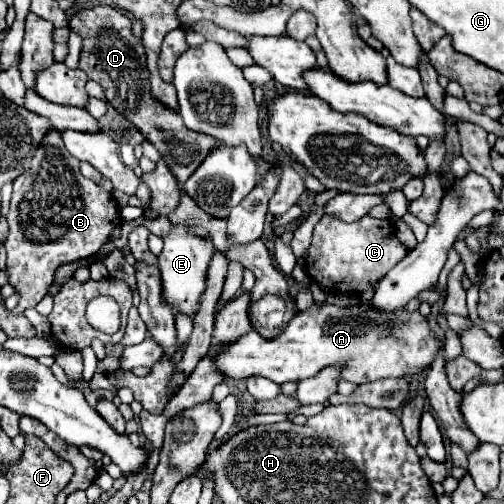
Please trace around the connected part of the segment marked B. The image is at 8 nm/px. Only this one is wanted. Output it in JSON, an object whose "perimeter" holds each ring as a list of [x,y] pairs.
{"perimeter":[[[51,129],[47,131],[43,143],[35,151],[29,171],[15,179],[7,221],[9,221],[9,239],[5,241],[7,283],[15,289],[17,295],[23,295],[23,301],[19,301],[17,307],[11,311],[13,315],[19,315],[27,307],[35,307],[47,295],[47,289],[53,283],[57,267],[95,255],[99,247],[109,239],[121,217],[113,195],[103,191],[99,185],[95,185],[91,179],[79,173],[79,161],[65,149],[61,131]]]}

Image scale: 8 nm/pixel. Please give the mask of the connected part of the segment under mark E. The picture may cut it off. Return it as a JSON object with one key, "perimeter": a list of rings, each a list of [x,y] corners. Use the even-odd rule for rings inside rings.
{"perimeter":[[[173,225],[163,239],[163,251],[157,255],[157,267],[161,271],[161,301],[173,307],[177,313],[195,319],[199,311],[199,301],[205,291],[205,277],[211,255],[215,255],[215,247],[209,239],[199,237],[189,231],[189,225]]]}

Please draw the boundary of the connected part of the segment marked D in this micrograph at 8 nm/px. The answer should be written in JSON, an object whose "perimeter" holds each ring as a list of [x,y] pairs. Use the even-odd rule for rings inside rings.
{"perimeter":[[[99,5],[73,15],[69,27],[83,37],[79,69],[83,69],[93,81],[105,87],[107,101],[131,123],[135,123],[139,131],[145,135],[145,139],[149,139],[159,149],[171,173],[179,181],[187,181],[195,173],[195,167],[199,167],[199,163],[203,163],[203,159],[215,147],[219,147],[219,141],[215,141],[209,135],[199,135],[187,129],[183,119],[179,119],[179,113],[163,107],[159,101],[151,97],[145,49],[135,39],[129,17],[115,7]]]}

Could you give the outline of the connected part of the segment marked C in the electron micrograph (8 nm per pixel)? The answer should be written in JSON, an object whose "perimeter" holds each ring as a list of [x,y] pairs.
{"perimeter":[[[324,214],[314,227],[311,245],[305,255],[305,267],[311,281],[327,287],[331,293],[357,295],[375,289],[375,283],[407,255],[405,247],[393,233],[389,219],[373,219],[365,215],[355,223],[343,223]]]}

